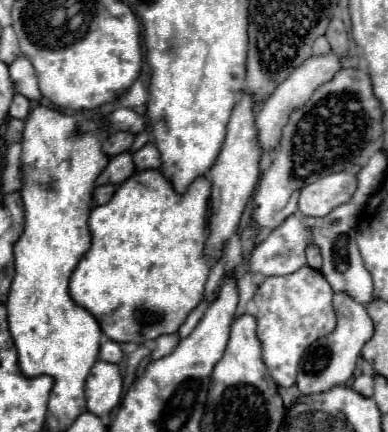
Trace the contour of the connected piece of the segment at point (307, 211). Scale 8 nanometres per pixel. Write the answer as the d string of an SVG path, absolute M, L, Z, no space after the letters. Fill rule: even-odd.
M349 172L329 174L307 184L299 196L299 212L305 216L325 216L337 206L351 202L357 190L357 178Z

